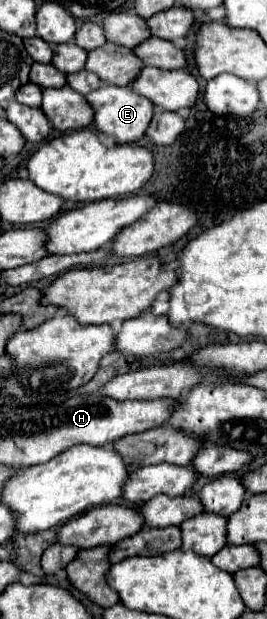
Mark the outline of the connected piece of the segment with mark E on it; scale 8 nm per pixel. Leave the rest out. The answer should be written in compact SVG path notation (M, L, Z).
M100 85L96 91L86 95L86 101L94 109L94 129L104 135L112 135L116 143L134 143L144 137L144 131L152 119L152 103L138 93L132 93L128 87L114 87L114 85Z

